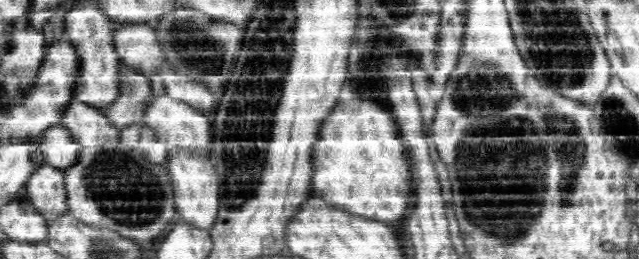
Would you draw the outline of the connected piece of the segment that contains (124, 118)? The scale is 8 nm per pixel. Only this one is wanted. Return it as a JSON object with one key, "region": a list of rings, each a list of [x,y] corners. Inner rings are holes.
{"region":[[[134,71],[122,73],[122,95],[112,104],[112,107],[107,108],[110,119],[122,128],[135,124],[136,121],[143,122],[142,119],[145,118],[146,111],[149,108],[148,103],[156,98],[152,87],[153,81],[147,75],[134,73]]]}

